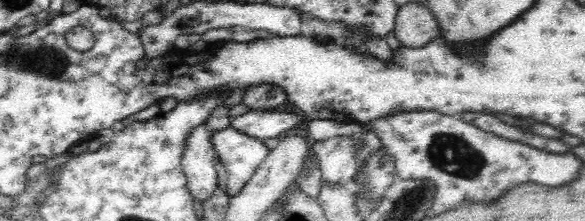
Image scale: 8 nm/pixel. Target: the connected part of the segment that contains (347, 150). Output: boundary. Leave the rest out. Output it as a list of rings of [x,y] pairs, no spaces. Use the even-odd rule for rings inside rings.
[[[356,136],[332,137],[314,142],[309,148],[321,167],[321,181],[346,185],[359,168],[357,152],[364,143]]]

